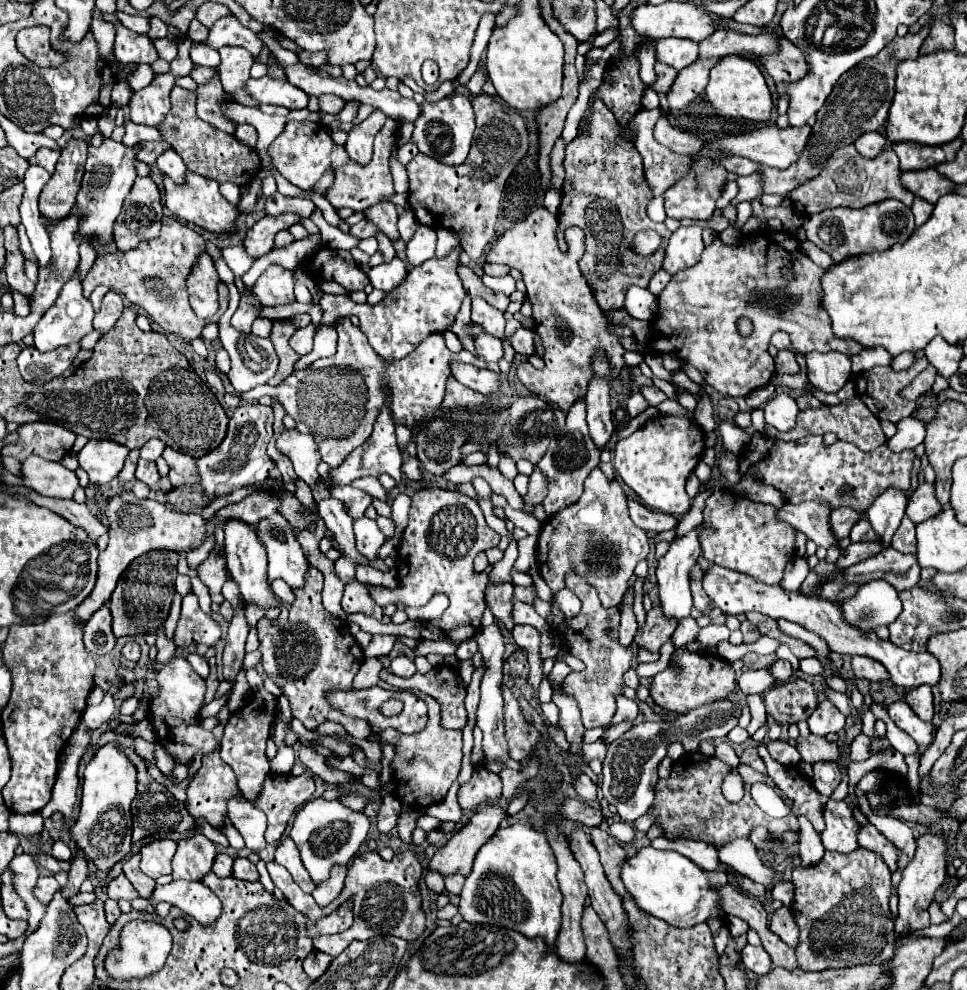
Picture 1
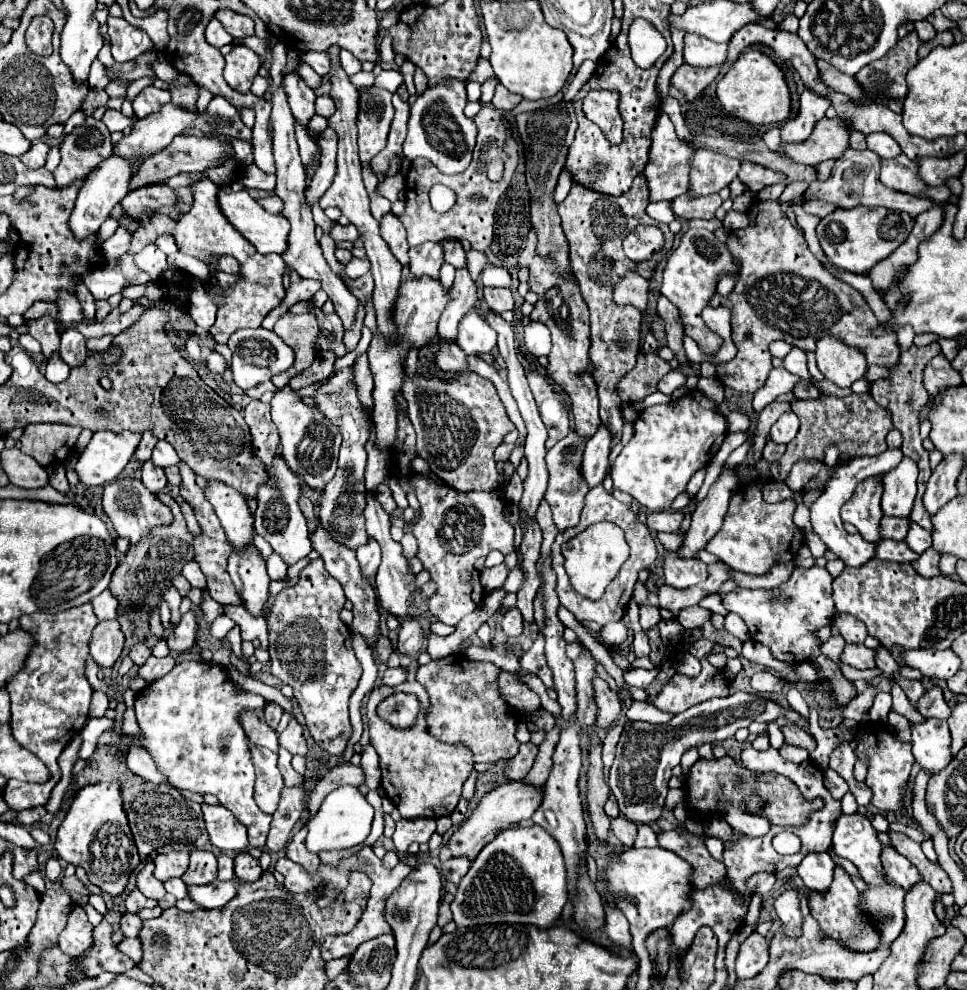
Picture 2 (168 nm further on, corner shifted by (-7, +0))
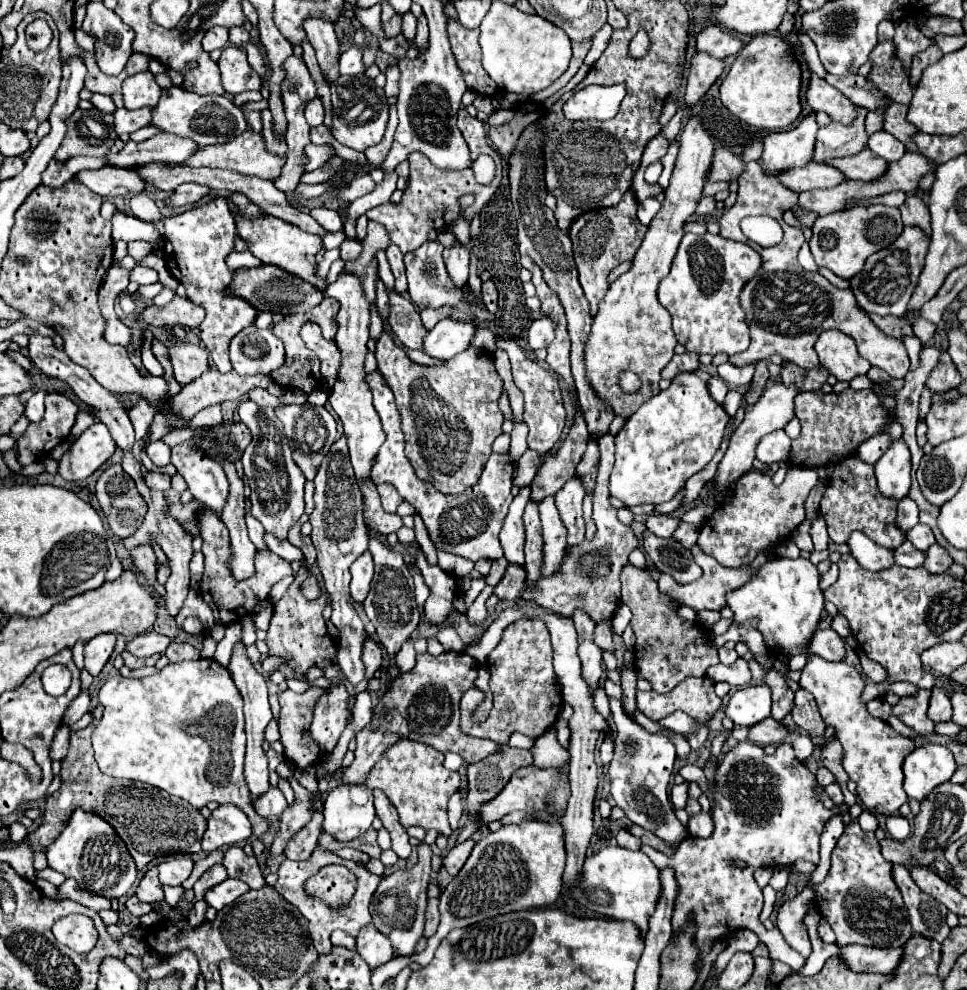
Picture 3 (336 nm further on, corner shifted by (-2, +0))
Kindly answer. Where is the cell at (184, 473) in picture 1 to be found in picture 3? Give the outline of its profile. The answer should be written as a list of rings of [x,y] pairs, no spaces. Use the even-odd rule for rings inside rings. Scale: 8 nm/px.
[[[200,507],[196,511],[196,519],[198,519],[198,529],[200,529],[200,537],[204,541],[202,545],[202,553],[206,557],[206,567],[204,567],[204,577],[200,581],[200,591],[204,601],[212,607],[216,623],[220,625],[228,625],[234,621],[240,621],[244,615],[250,615],[254,611],[254,607],[268,597],[270,589],[274,583],[278,583],[282,577],[292,575],[290,563],[286,563],[282,557],[274,555],[274,553],[260,553],[260,569],[256,571],[254,577],[250,577],[248,581],[236,581],[232,579],[226,561],[228,561],[228,529],[224,527],[222,519],[214,513],[208,511],[208,507]]]

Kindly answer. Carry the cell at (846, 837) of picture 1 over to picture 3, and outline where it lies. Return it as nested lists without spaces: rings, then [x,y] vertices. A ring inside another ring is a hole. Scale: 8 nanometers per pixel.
[[[850,819],[832,851],[828,877],[816,885],[816,903],[828,917],[838,945],[860,943],[870,947],[902,947],[912,937],[908,911],[892,879],[892,863],[882,853],[876,835],[862,831],[858,821]]]

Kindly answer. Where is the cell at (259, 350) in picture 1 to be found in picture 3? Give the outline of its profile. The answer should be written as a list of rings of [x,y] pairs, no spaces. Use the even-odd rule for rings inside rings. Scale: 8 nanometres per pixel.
[[[252,325],[232,339],[230,363],[242,377],[270,375],[284,365],[284,345],[270,329],[258,329]]]

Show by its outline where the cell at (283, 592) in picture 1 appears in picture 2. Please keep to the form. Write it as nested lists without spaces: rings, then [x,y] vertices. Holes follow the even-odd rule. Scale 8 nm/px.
[[[273,551],[269,555],[269,559],[267,559],[267,571],[269,571],[269,577],[273,581],[281,581],[283,575],[285,575],[285,571],[287,571],[287,563]]]

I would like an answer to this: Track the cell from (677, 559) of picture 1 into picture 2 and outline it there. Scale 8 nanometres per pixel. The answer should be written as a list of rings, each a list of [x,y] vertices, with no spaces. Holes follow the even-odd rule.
[[[725,467],[717,481],[711,485],[707,497],[697,503],[693,511],[693,523],[685,535],[683,547],[677,551],[683,557],[695,557],[699,549],[703,549],[709,539],[721,529],[723,515],[727,513],[729,499],[739,485],[737,467]]]

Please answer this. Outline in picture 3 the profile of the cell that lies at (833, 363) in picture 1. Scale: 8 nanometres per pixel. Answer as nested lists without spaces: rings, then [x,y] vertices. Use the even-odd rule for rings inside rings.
[[[824,331],[816,341],[820,367],[838,381],[852,381],[856,375],[866,375],[870,363],[856,351],[856,343],[842,331]]]

